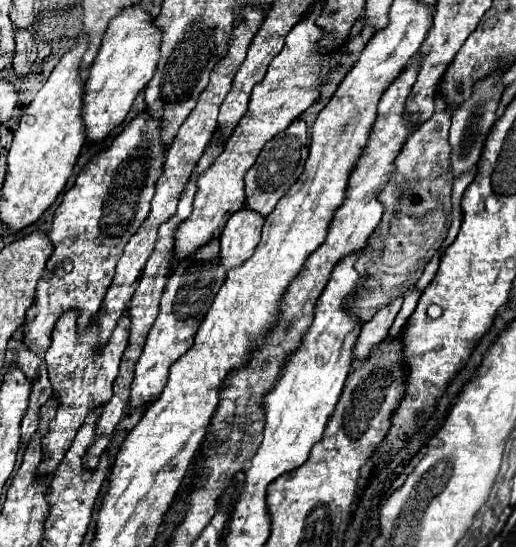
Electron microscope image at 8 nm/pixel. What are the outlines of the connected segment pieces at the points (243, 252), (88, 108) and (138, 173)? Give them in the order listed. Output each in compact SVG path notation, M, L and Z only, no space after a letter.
M244 207L228 219L222 235L220 235L220 257L224 259L226 269L232 269L248 259L260 243L264 217L260 213Z
M140 5L124 7L124 11L120 11L110 21L102 39L102 47L86 79L82 115L88 141L102 141L116 125L120 125L126 119L136 95L146 87L146 83L154 75L160 55L160 39L160 27L154 25L154 17Z
M148 111L138 113L104 151L86 163L74 187L64 193L62 203L54 211L54 223L48 233L54 245L54 253L48 259L50 277L38 281L36 301L26 311L26 323L20 333L20 337L24 335L22 341L38 355L50 345L54 323L64 311L80 311L80 329L100 311L124 245L148 217L154 185L162 175L166 159L166 145L162 143L160 131L160 119L154 119Z

